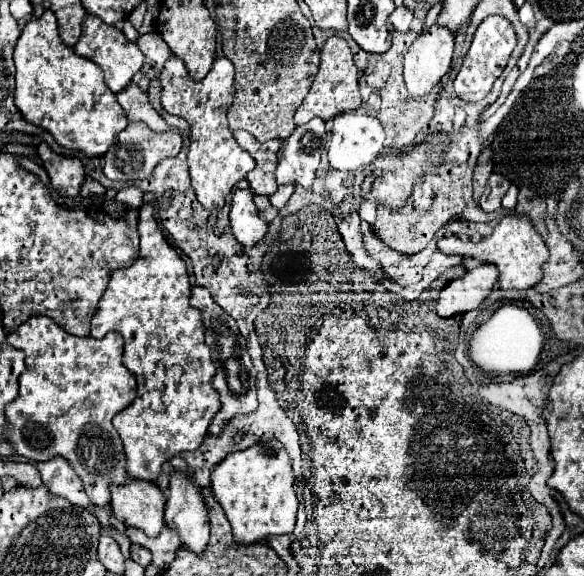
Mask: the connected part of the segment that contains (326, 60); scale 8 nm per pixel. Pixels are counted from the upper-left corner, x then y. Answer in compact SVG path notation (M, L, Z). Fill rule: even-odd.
M341 37L327 39L327 43L321 49L319 73L313 79L309 95L303 99L301 107L295 113L295 125L303 125L313 117L321 117L323 121L327 121L327 119L331 119L339 113L347 113L347 111L357 109L361 105L357 79L359 79L359 71L353 63L353 57L351 57L351 51L349 51L347 43Z

